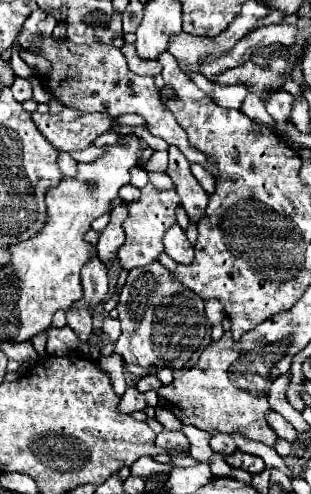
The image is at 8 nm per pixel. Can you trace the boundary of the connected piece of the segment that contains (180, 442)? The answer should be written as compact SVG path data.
M161 431L157 435L157 447L163 447L163 449L189 449L189 441L183 433L177 433L177 431Z

